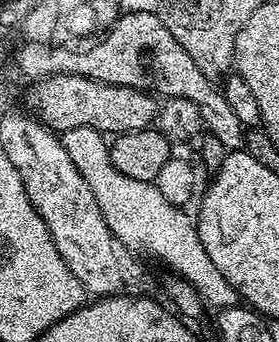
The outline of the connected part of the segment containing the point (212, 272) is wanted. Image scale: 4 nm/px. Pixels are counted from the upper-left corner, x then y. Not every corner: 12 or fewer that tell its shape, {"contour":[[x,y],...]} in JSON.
{"contour":[[64,131],[106,224],[215,308],[236,305],[198,227],[117,171],[99,131]]}

